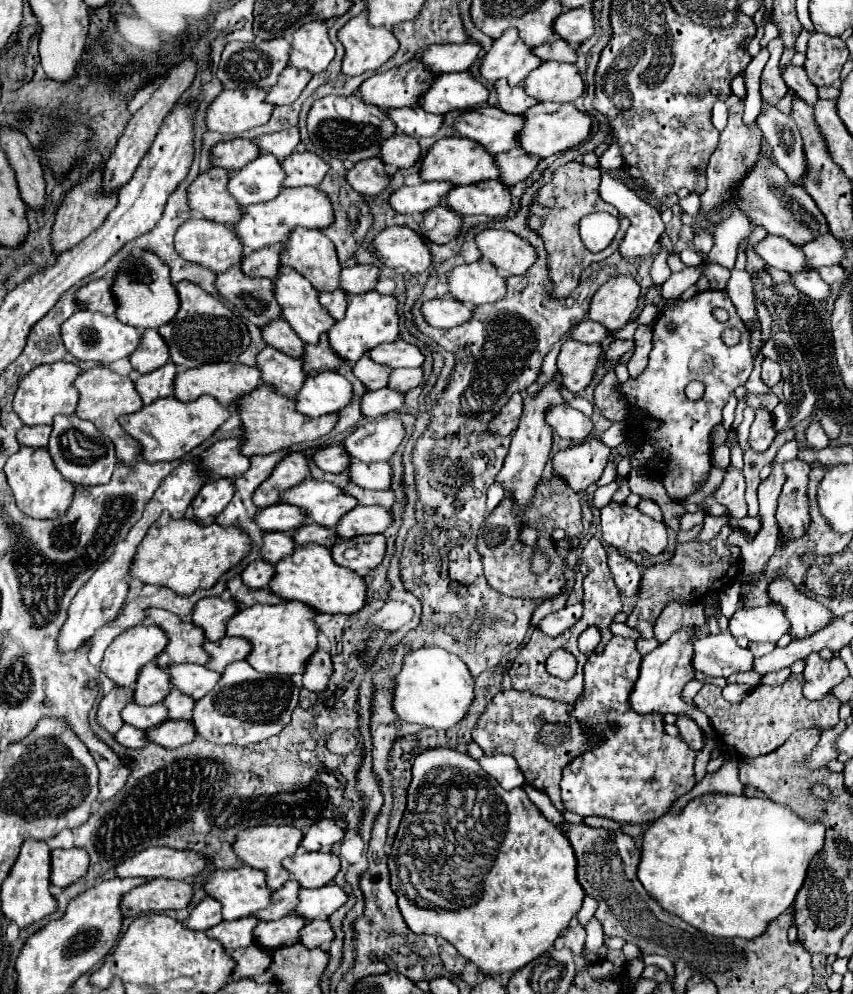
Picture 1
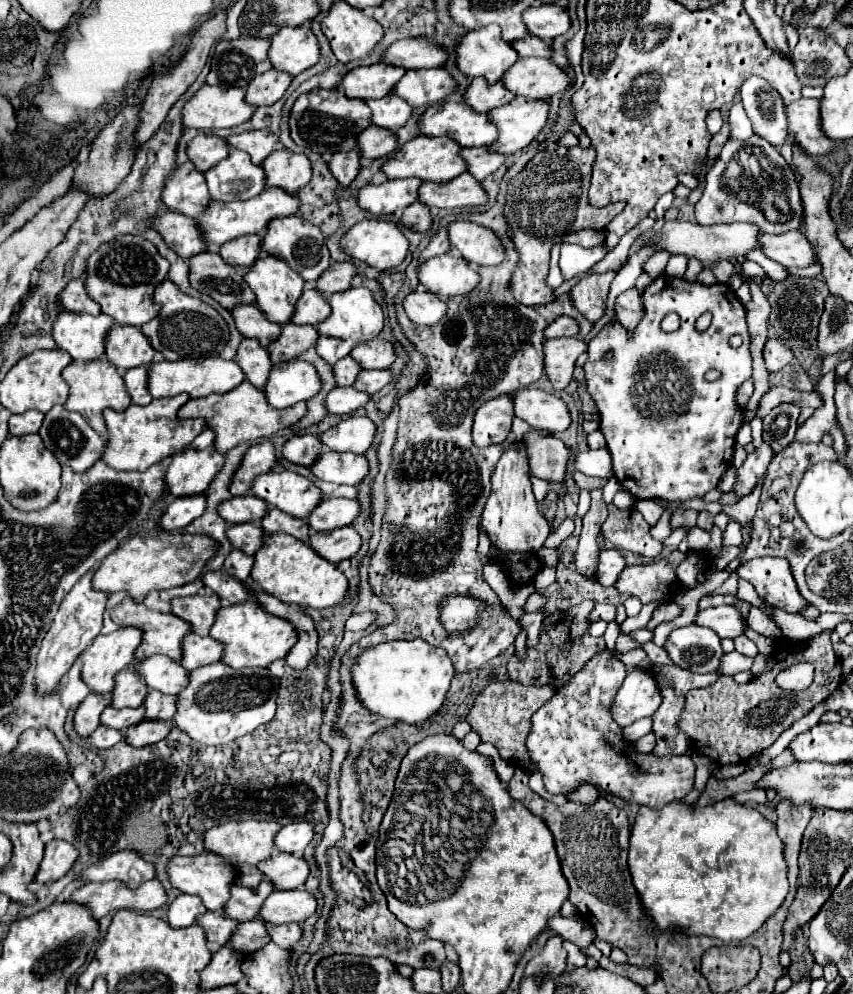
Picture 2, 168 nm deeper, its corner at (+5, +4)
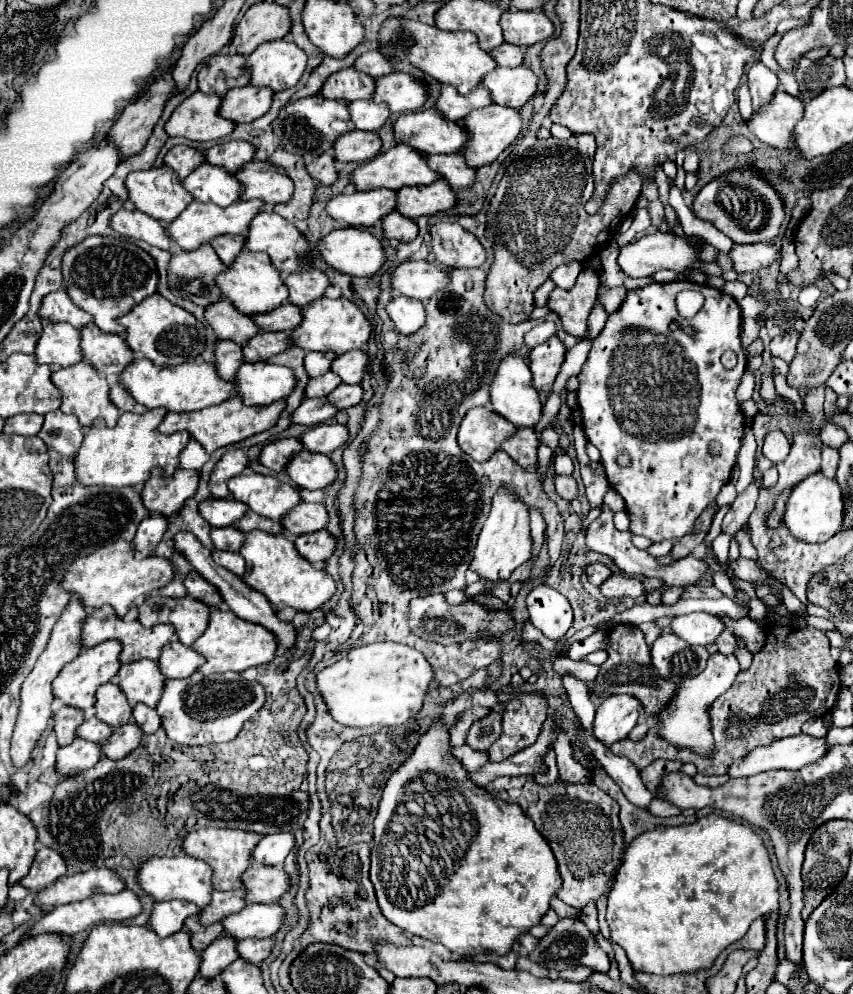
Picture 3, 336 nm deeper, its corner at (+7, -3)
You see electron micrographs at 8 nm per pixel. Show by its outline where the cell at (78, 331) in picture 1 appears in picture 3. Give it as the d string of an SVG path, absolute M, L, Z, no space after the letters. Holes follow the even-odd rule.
M66 322L44 324L40 340L36 342L34 358L38 364L48 364L56 368L80 362L80 330Z

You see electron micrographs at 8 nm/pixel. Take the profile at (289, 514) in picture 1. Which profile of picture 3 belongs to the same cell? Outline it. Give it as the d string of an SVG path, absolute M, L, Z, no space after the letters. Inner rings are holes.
M208 498L198 504L198 512L204 520L208 520L210 526L224 528L240 520L248 508L234 498Z

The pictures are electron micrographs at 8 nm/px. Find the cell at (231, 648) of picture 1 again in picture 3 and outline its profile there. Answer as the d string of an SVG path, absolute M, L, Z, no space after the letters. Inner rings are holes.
M176 636L164 644L158 660L158 668L166 678L186 678L204 664L204 656L194 652L190 646L178 642Z

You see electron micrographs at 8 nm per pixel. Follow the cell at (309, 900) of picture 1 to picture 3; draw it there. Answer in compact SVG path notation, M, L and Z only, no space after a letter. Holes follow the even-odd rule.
M246 904L240 912L226 916L220 924L224 926L224 936L242 940L242 938L272 938L282 926L282 906L274 904Z

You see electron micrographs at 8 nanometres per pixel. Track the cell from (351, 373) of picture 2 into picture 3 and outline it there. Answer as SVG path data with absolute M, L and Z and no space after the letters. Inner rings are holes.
M326 372L324 376L310 378L306 388L304 388L304 398L322 398L322 396L328 396L338 384L340 384L340 378L334 372Z

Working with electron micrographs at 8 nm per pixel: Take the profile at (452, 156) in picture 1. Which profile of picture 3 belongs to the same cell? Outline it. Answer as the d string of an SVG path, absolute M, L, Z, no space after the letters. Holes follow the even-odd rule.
M396 144L394 148L390 148L388 152L380 152L376 158L372 158L370 162L364 162L362 166L358 166L352 174L350 174L350 184L360 190L360 192L368 192L374 188L390 188L390 190L398 190L402 186L416 186L416 184L432 184L440 180L440 176L436 172L432 172L426 164L426 158L416 152L414 148L406 146L406 144Z

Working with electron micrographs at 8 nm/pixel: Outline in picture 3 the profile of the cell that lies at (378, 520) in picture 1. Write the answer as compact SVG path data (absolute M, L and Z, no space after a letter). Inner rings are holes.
M300 502L280 522L284 524L286 534L300 536L300 534L306 534L306 532L316 532L320 528L326 528L328 512L326 512L326 508L322 504L306 504L306 502Z

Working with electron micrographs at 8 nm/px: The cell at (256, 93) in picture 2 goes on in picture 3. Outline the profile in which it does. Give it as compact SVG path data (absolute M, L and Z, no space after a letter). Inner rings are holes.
M242 86L230 90L220 104L220 116L242 124L264 116L272 104L274 92L258 86Z

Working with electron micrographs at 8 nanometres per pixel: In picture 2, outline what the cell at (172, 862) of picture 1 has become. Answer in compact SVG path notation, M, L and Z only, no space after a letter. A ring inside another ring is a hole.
M118 851L94 865L90 865L84 873L82 879L88 881L124 881L128 887L136 889L144 881L150 881L156 877L154 865L146 861L144 857L138 857L134 851Z

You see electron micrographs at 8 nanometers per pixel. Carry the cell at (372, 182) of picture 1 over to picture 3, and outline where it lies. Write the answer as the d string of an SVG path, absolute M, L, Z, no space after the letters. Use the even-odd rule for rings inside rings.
M330 154L316 156L310 164L306 164L306 172L320 184L332 184L336 182L336 168L334 158Z

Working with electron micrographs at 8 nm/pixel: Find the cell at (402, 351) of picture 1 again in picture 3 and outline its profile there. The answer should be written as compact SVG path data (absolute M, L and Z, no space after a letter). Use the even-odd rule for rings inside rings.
M352 350L336 356L330 370L336 372L336 376L340 376L344 384L358 384L362 380L366 364L368 364L368 354L362 350Z

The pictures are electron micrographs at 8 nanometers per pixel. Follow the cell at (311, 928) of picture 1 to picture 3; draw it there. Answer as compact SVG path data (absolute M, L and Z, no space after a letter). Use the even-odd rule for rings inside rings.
M264 938L264 940L238 940L236 944L236 950L238 950L238 956L250 964L260 964L268 958L270 950L272 950L272 944L274 940L272 938Z

